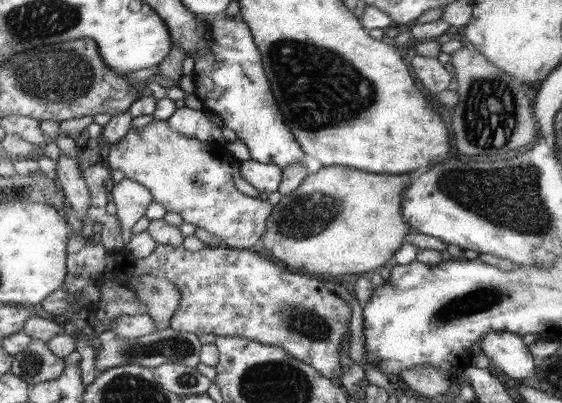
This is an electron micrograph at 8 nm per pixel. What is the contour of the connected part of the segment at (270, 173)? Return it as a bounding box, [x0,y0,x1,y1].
[240,158,282,193]

